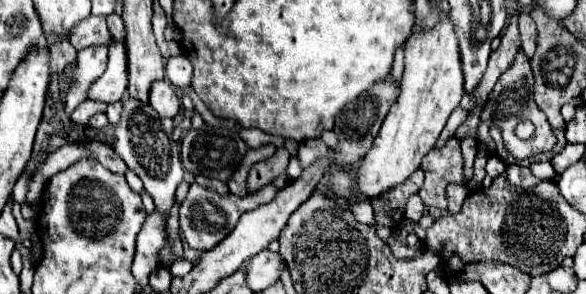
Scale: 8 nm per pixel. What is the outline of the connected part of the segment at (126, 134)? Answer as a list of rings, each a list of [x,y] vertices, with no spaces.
[[[125,96],[121,120],[115,126],[115,154],[125,160],[129,170],[133,170],[141,180],[145,190],[151,194],[157,212],[169,220],[169,212],[175,204],[175,190],[183,182],[183,166],[179,158],[179,142],[173,140],[173,120],[157,114],[149,102]]]

